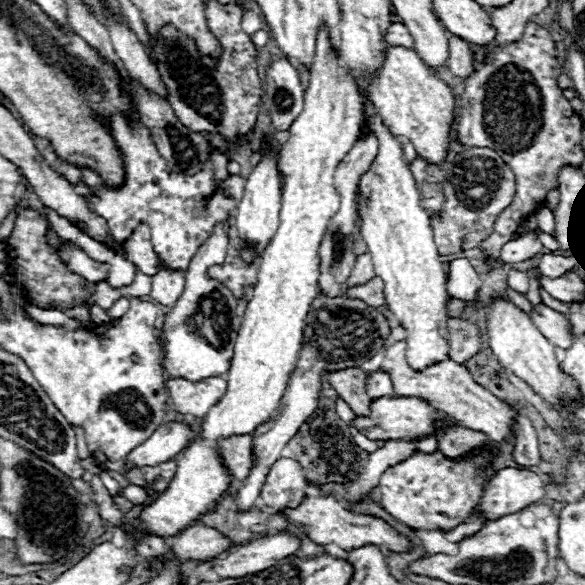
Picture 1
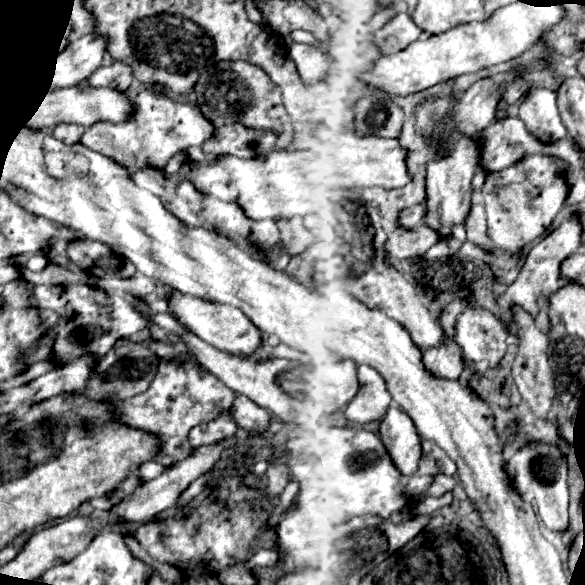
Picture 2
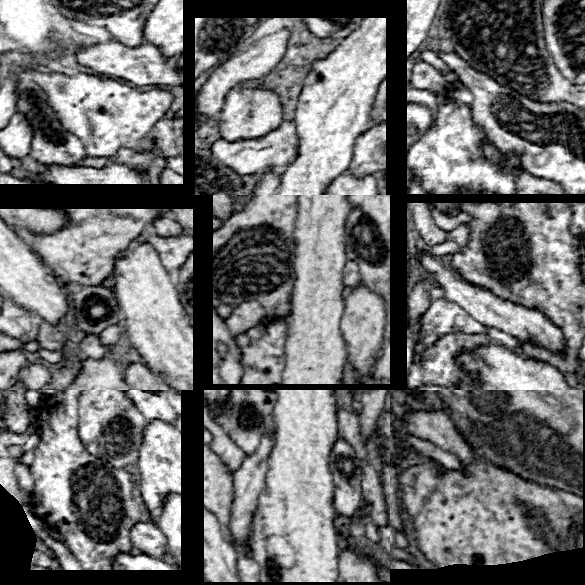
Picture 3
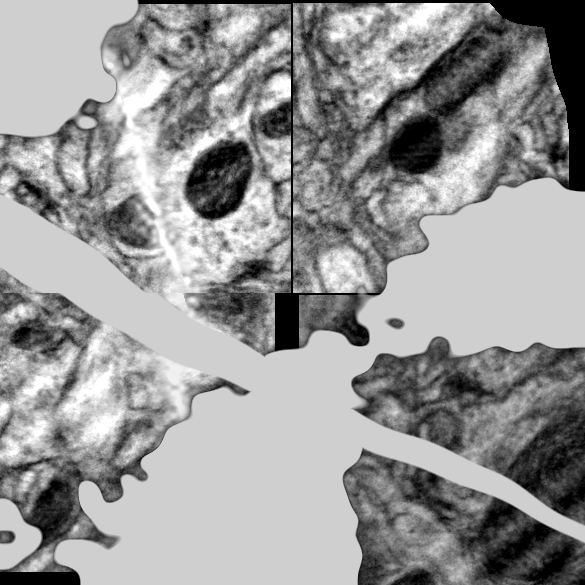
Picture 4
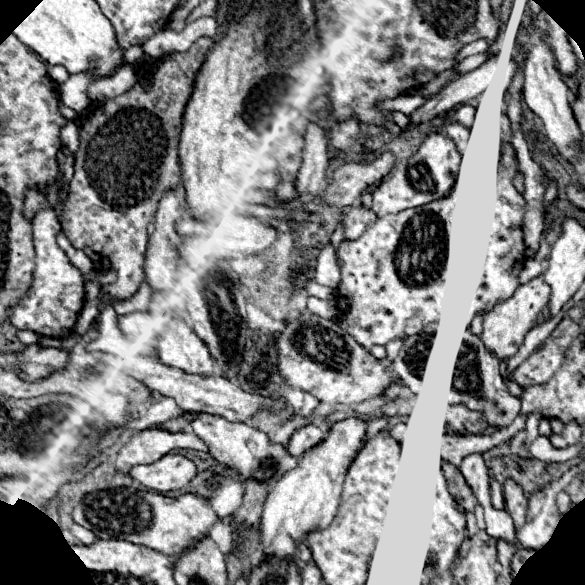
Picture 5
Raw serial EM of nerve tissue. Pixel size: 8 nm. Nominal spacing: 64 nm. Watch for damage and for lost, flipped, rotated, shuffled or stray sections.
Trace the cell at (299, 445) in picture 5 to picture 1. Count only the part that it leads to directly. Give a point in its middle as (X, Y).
(379, 385)

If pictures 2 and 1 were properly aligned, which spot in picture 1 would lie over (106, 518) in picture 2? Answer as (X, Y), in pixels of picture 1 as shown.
(38, 167)

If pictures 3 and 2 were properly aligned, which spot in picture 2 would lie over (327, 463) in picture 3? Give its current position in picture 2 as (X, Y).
(125, 247)

